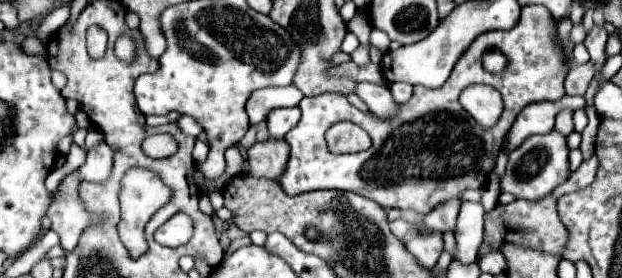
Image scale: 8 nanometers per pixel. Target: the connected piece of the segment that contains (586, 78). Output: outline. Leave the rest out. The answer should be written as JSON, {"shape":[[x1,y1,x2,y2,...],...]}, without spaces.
{"shape":[[593,63,573,65,571,71,567,73,567,79,565,79,565,93,567,95,585,95,593,75,595,75]]}

